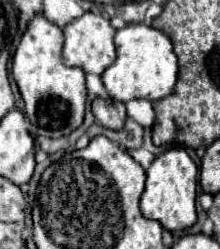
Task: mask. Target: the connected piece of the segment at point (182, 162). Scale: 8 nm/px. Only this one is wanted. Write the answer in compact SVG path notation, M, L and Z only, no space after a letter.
M173 147L151 163L147 169L147 181L145 181L145 191L141 195L141 213L145 219L155 219L161 223L163 229L167 231L185 231L189 229L195 219L195 197L197 197L197 165L193 159L185 153L181 147Z

